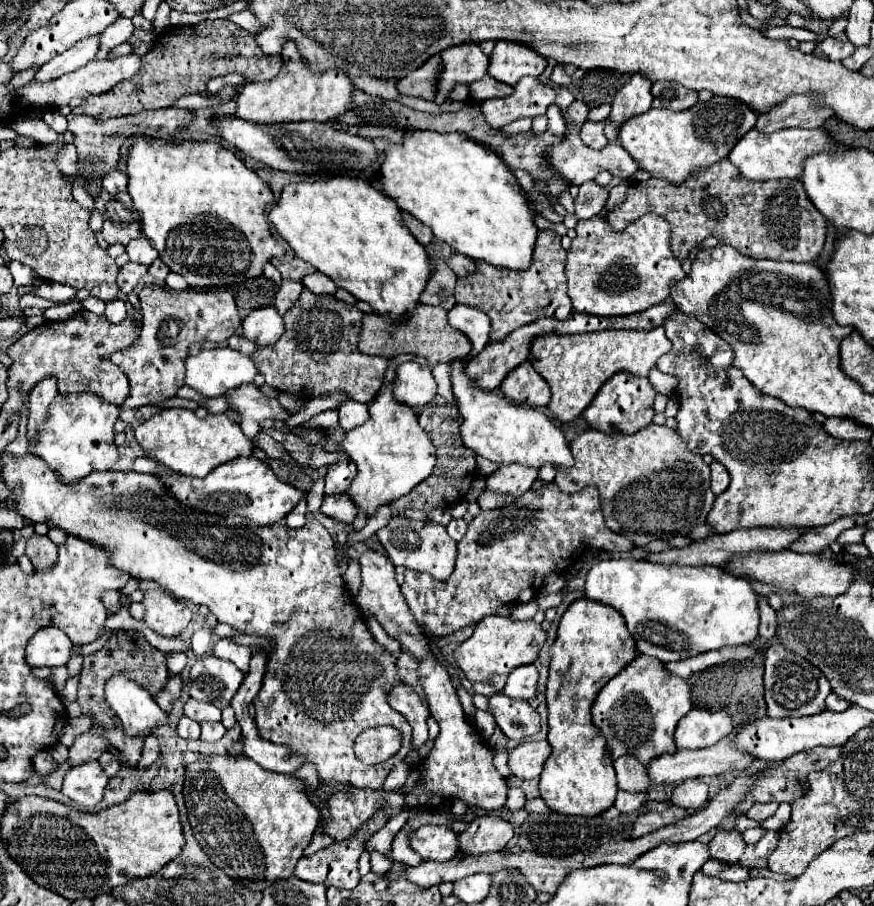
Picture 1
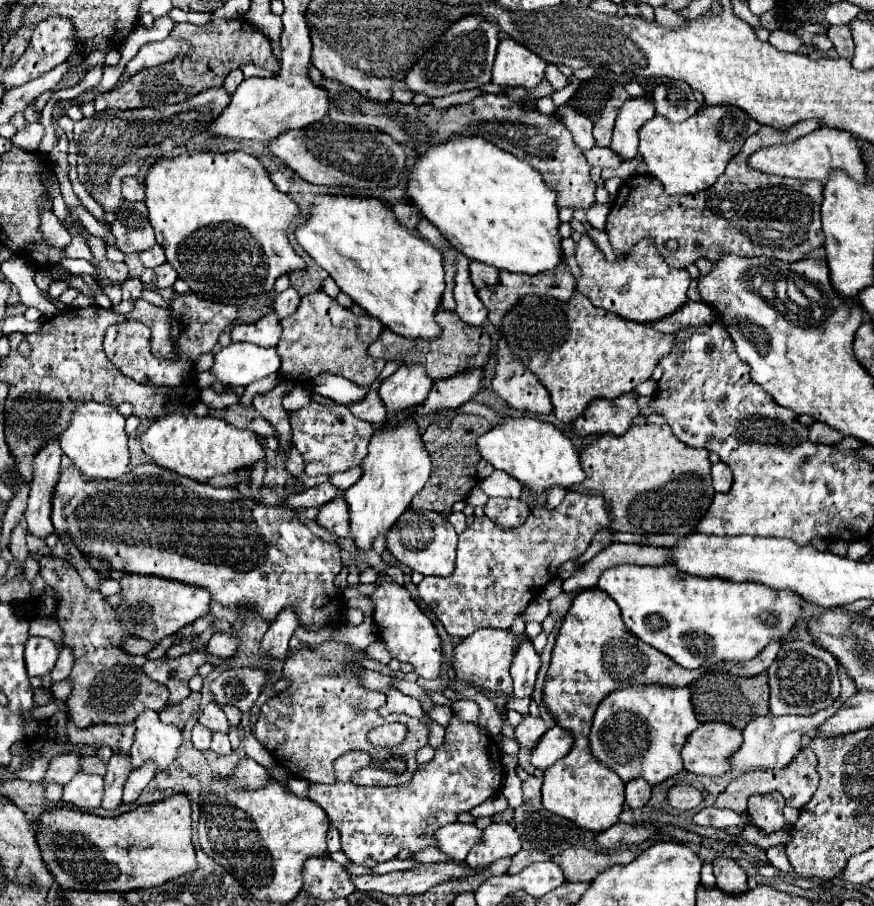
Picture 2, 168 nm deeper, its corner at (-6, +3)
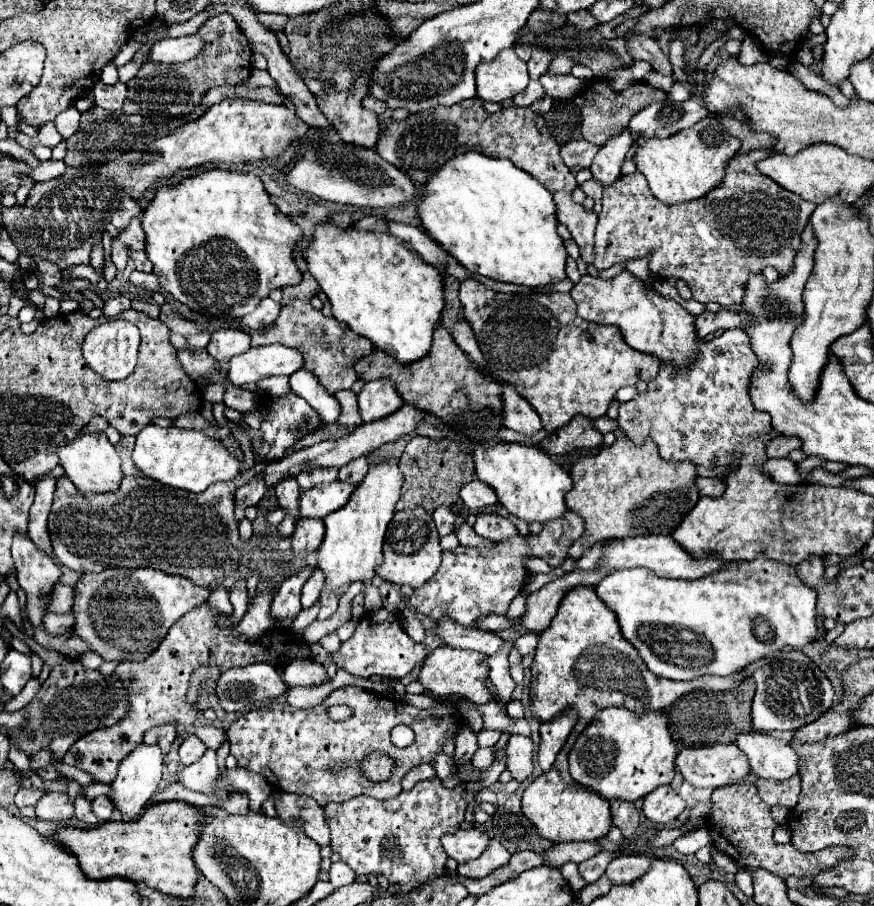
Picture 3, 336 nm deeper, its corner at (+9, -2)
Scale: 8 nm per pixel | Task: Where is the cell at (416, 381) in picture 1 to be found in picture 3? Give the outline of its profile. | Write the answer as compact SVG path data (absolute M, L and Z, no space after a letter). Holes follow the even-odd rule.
M385 378L367 382L357 398L363 422L385 418L403 406L401 394L397 392L397 388L393 388L393 382Z

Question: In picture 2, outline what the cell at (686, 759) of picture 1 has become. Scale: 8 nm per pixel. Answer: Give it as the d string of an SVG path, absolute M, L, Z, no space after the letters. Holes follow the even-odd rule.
M840 665L838 673L840 673L840 679L842 679L842 695L832 707L828 707L828 711L818 711L816 715L810 715L810 717L774 717L774 715L766 715L766 717L752 719L744 729L744 743L742 743L740 751L732 757L732 769L752 771L752 769L784 769L784 767L788 767L802 749L800 747L802 737L806 733L814 731L818 725L822 725L828 717L832 717L842 707L844 699L848 699L856 693L856 687L854 687L852 679L848 677L844 665Z

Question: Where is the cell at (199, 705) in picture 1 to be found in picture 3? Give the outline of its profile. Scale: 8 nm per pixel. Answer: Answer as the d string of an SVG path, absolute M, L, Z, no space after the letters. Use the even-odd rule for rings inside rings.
M207 724L207 726L197 726L197 728L193 730L193 734L197 734L199 740L203 740L205 746L207 746L207 748L213 748L213 750L217 750L217 748L221 746L221 742L225 740L225 738L223 738L223 730L219 730L219 728L211 726L211 724Z

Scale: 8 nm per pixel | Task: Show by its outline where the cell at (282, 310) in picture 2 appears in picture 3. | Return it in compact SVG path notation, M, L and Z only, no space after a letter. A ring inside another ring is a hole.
M265 298L265 300L261 300L261 304L251 314L241 318L241 328L247 332L263 330L265 326L269 326L277 320L279 312L281 312L281 304L273 302L271 298Z

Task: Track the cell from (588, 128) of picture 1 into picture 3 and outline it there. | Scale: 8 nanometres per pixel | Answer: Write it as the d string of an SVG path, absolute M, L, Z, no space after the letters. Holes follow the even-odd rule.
M595 82L591 86L587 86L577 98L575 104L581 108L581 134L587 142L603 146L615 132L619 132L621 128L625 128L625 124L629 124L629 120L647 106L647 92L649 92L649 104L655 100L665 100L667 94L663 90L653 88L647 82L635 82L631 84L627 90L615 94L611 90L609 84L605 82Z

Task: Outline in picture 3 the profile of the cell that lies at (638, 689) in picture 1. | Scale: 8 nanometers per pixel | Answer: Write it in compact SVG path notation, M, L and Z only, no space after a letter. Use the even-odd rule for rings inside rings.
M609 706L597 712L593 722L579 734L569 754L571 776L603 798L635 802L675 776L677 742L671 738L667 712L629 712Z

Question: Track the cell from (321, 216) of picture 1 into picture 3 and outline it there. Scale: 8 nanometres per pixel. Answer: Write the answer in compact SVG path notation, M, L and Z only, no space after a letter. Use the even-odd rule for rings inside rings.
M319 222L301 256L327 294L337 320L403 364L415 362L429 352L431 336L443 310L443 280L403 240L391 234L361 232L353 226L341 228L333 222Z

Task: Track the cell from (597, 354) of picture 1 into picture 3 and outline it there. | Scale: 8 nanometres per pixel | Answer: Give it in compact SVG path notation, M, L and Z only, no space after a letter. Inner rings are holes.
M467 278L461 282L459 298L489 370L495 378L515 384L537 410L547 432L565 426L575 414L603 416L619 388L657 376L661 360L629 348L615 326L579 318L569 294L503 294Z

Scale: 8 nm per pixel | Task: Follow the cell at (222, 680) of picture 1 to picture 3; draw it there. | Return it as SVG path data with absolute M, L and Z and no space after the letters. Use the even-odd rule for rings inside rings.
M255 662L243 668L229 668L227 672L221 674L221 678L217 680L217 702L225 712L243 712L247 710L253 702L265 700L265 698L273 698L279 696L287 690L287 684L279 678L275 666L271 662Z

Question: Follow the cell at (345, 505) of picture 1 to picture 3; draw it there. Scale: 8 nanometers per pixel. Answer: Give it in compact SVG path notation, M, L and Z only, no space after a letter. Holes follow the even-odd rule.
M299 518L295 532L291 536L293 550L297 554L301 552L315 552L321 546L321 540L325 536L325 524L323 520L309 520L309 518Z

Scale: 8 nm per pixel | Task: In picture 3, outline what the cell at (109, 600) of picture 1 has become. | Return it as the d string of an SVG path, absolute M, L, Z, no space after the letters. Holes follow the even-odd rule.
M47 476L47 478L41 478L35 482L37 494L35 494L35 502L29 512L29 536L35 542L35 546L43 552L47 552L51 548L51 540L49 540L49 532L47 532L47 516L51 510L55 482L57 480L53 476Z

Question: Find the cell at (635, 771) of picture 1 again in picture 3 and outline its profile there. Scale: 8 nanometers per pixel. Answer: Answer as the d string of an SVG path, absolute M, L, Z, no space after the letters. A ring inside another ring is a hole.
M609 800L611 802L611 814L613 814L613 826L621 828L625 838L631 838L639 826L639 810L631 802L621 800Z

